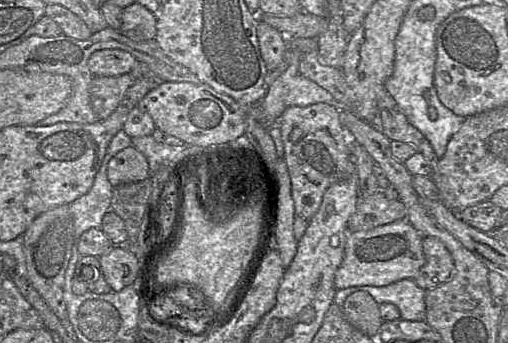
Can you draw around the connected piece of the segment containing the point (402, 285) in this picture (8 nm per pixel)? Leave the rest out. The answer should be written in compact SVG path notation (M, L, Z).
M401 279L386 286L352 286L336 290L333 302L342 308L345 299L356 291L368 292L380 305L392 303L401 313L401 319L422 321L426 318L426 290L419 287L414 279Z

